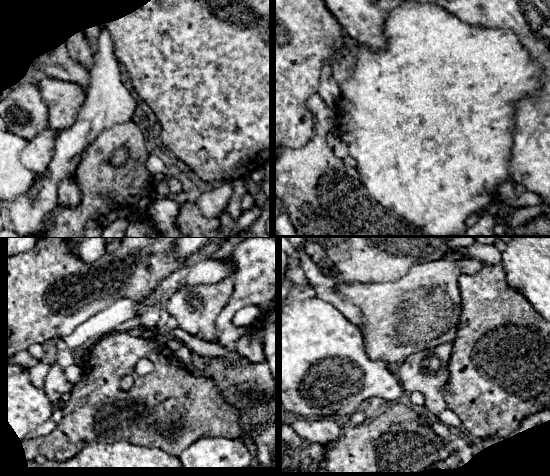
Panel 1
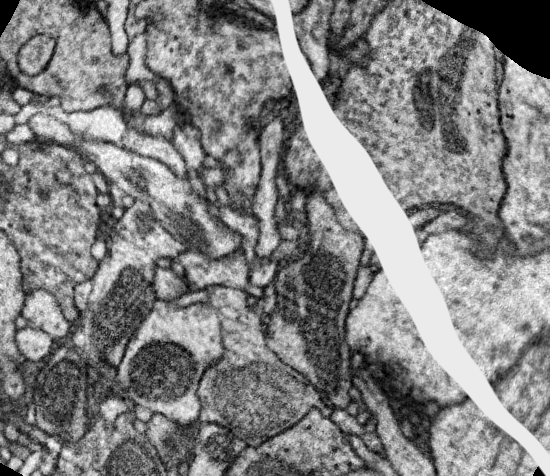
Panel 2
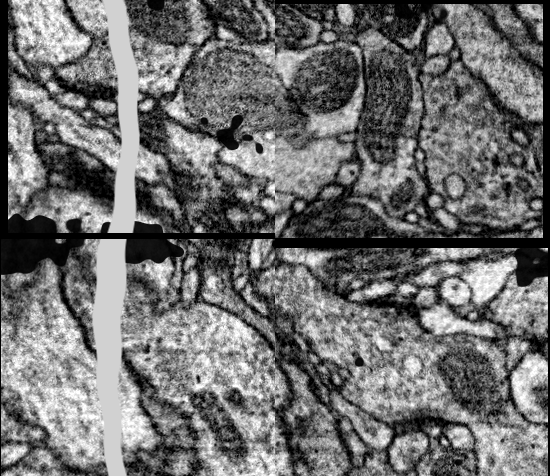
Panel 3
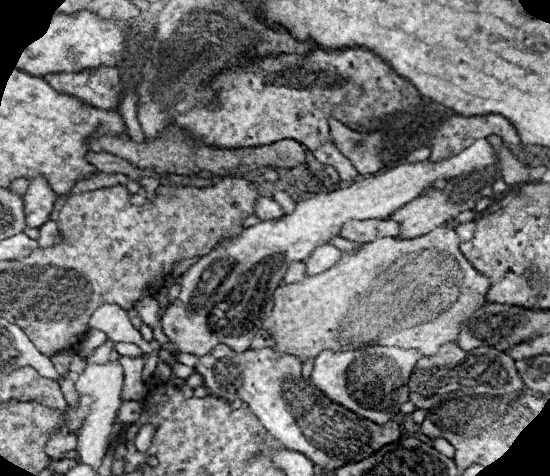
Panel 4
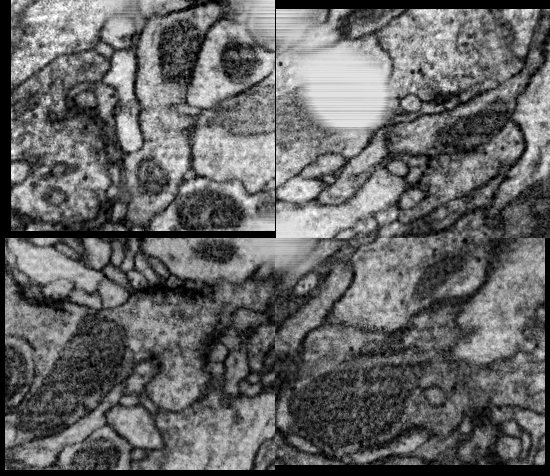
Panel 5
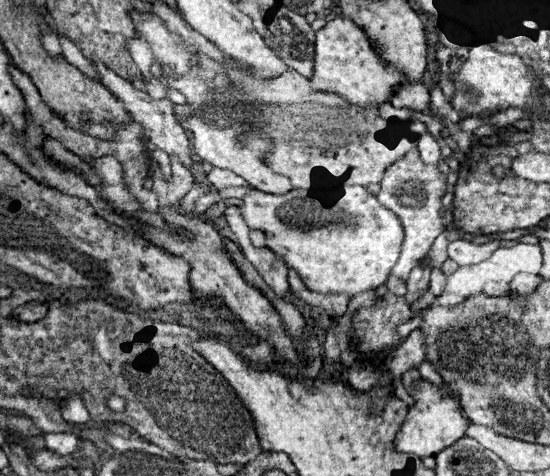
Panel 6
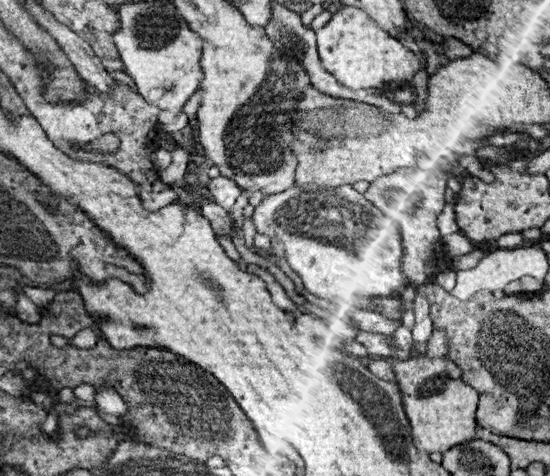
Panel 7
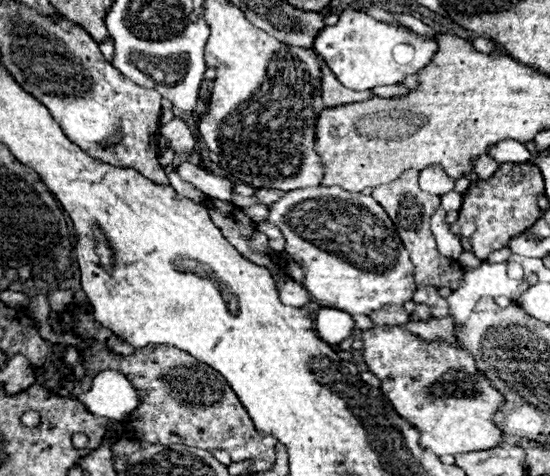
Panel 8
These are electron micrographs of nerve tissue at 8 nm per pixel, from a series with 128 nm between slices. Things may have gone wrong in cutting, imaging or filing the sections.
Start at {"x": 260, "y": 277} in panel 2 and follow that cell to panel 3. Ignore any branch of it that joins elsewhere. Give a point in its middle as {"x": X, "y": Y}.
{"x": 261, "y": 249}

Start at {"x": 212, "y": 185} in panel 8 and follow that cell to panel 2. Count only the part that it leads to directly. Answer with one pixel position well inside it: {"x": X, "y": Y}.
{"x": 200, "y": 270}

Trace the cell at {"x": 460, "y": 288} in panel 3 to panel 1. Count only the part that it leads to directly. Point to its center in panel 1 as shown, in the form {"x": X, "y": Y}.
{"x": 91, "y": 249}

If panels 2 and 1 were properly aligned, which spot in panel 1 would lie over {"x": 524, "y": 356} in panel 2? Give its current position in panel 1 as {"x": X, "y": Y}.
{"x": 499, "y": 104}

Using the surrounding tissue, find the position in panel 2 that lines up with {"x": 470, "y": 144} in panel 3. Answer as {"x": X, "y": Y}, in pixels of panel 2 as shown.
{"x": 45, "y": 235}

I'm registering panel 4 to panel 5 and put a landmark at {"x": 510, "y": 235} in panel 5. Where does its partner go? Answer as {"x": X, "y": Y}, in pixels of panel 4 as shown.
{"x": 439, "y": 68}

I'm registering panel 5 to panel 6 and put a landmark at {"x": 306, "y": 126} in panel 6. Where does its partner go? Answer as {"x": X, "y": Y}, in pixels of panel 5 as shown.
{"x": 255, "y": 116}

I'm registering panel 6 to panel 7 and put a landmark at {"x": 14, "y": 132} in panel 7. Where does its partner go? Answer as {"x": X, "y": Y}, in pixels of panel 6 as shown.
{"x": 22, "y": 131}

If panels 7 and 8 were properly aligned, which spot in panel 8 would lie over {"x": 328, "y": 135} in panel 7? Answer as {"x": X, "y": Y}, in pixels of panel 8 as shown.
{"x": 335, "y": 141}

